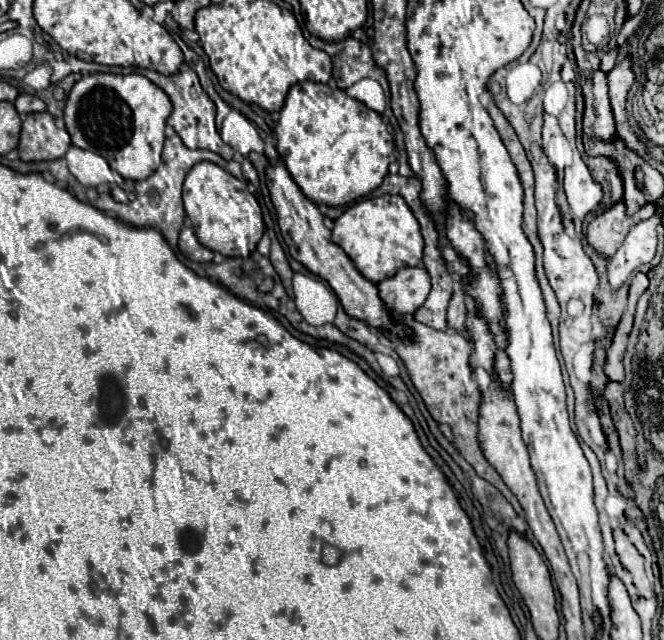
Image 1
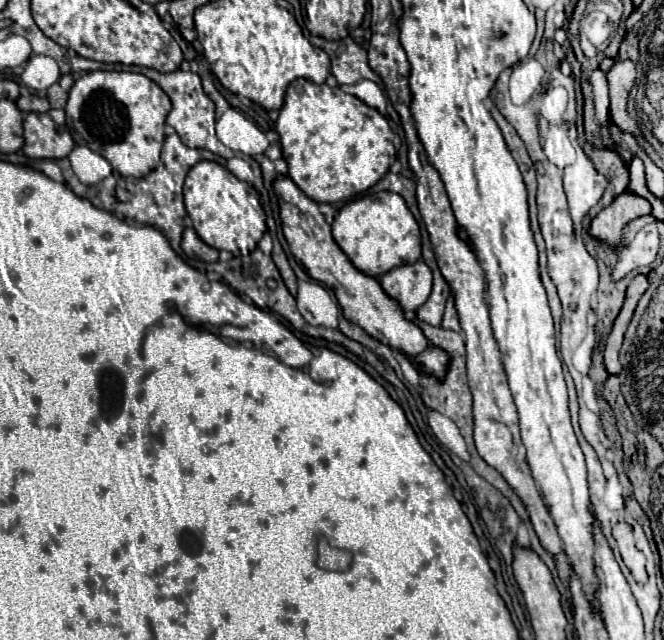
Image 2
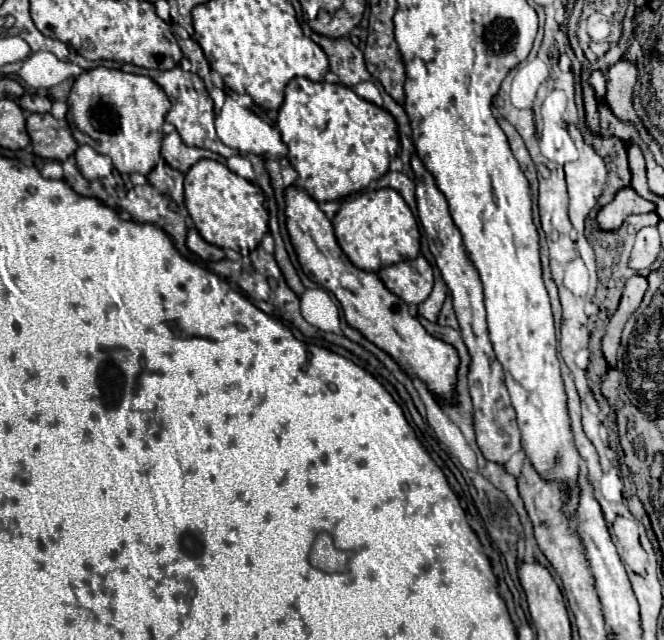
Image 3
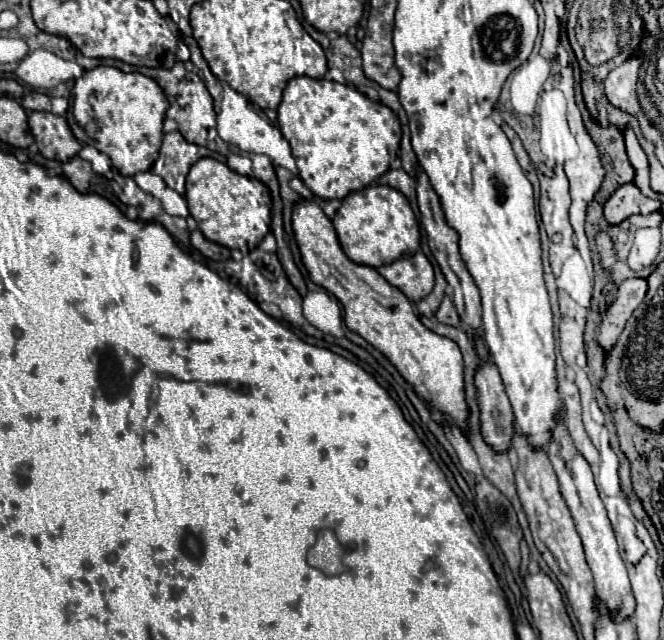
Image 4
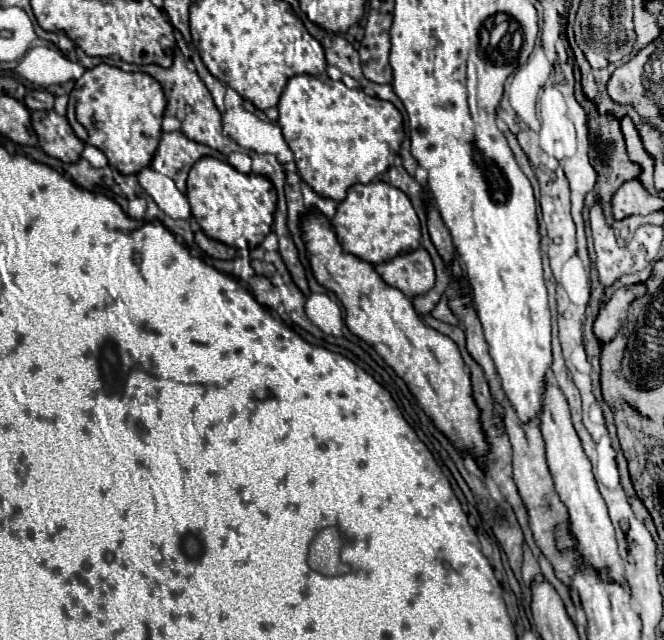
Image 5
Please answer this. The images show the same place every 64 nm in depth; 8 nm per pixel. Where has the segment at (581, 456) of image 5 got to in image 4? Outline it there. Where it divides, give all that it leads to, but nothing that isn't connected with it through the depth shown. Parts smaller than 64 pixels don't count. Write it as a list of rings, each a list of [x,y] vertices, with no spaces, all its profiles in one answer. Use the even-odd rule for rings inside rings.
[[[560,422],[554,428],[554,442],[548,444],[548,456],[550,456],[550,462],[552,462],[554,470],[556,470],[556,474],[558,474],[560,492],[562,492],[562,496],[564,496],[568,508],[570,508],[570,514],[572,514],[574,524],[576,524],[576,530],[578,530],[578,534],[582,538],[584,552],[586,552],[586,562],[588,562],[588,566],[590,566],[590,570],[594,574],[596,592],[598,592],[606,612],[612,614],[612,618],[616,622],[632,618],[636,602],[634,602],[634,596],[632,596],[632,590],[630,590],[624,560],[620,558],[620,552],[618,552],[618,544],[616,544],[616,538],[614,538],[612,524],[610,524],[608,516],[606,516],[606,508],[604,508],[604,504],[602,504],[602,500],[598,496],[598,490],[594,486],[590,466],[580,456],[580,452],[576,450],[576,446],[574,446],[564,422]]]

